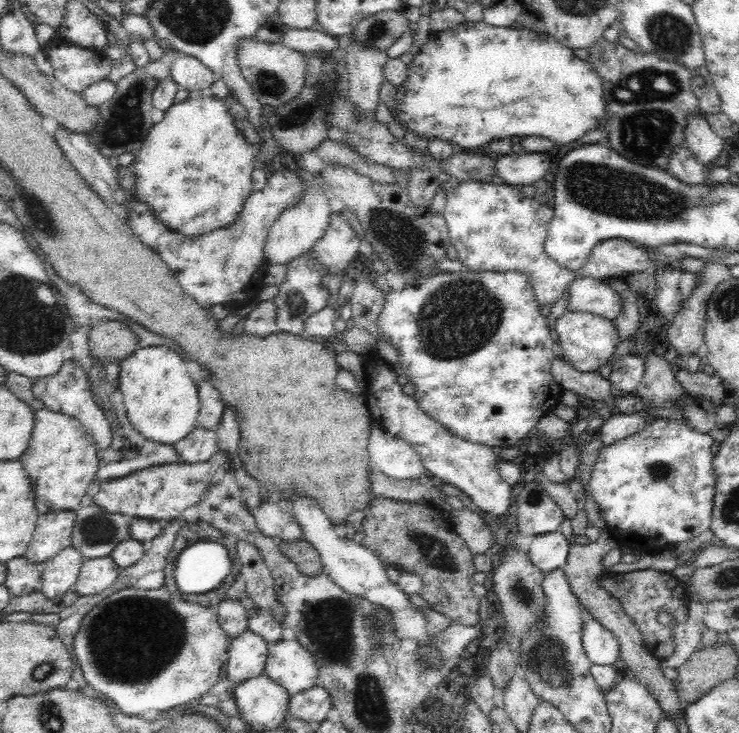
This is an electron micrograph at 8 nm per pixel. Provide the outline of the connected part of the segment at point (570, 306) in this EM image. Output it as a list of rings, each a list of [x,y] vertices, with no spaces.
[[[582,275],[565,288],[565,312],[589,312],[613,320],[620,312],[620,299],[604,280]]]

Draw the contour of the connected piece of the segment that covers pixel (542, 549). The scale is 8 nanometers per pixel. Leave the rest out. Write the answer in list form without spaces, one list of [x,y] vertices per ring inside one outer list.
[[[561,530],[534,535],[529,546],[529,559],[542,572],[563,567],[569,551],[569,541]]]

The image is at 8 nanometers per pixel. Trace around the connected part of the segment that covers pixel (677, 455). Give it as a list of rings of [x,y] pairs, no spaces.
[[[657,418],[649,424],[646,424],[646,426],[638,432],[632,433],[630,436],[624,437],[622,440],[614,441],[612,444],[607,444],[602,447],[591,473],[592,479],[590,480],[590,492],[592,492],[594,500],[596,500],[598,506],[600,506],[601,514],[607,522],[606,530],[610,531],[610,534],[613,534],[613,537],[617,542],[617,547],[623,554],[626,554],[628,551],[637,553],[637,551],[642,550],[644,546],[647,546],[649,552],[652,552],[652,550],[656,552],[658,548],[665,544],[677,545],[680,542],[692,540],[692,538],[700,536],[704,530],[709,529],[712,499],[714,497],[714,482],[716,482],[714,481],[711,465],[715,446],[716,443],[708,433],[696,432],[696,429],[692,429],[691,426],[685,424],[683,419],[669,420],[669,418]]]

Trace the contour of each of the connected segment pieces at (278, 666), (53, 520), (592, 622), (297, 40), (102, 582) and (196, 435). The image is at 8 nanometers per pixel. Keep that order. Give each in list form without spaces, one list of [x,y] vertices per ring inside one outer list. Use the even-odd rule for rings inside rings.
[[[280,638],[269,645],[264,670],[290,695],[318,684],[317,662],[294,638]]]
[[[54,511],[40,515],[34,538],[25,557],[32,563],[46,562],[72,544],[76,511]]]
[[[580,605],[580,616],[582,621],[581,643],[592,665],[614,665],[617,666],[619,655],[618,639],[612,635],[600,621]]]
[[[285,26],[280,30],[281,37],[279,44],[306,54],[306,52],[329,51],[337,46],[336,39],[322,32],[317,27],[298,30]]]
[[[109,556],[84,559],[77,576],[74,591],[78,596],[92,596],[106,590],[121,571]]]
[[[197,427],[188,436],[179,440],[174,448],[184,463],[205,463],[218,452],[218,437],[215,429]]]

